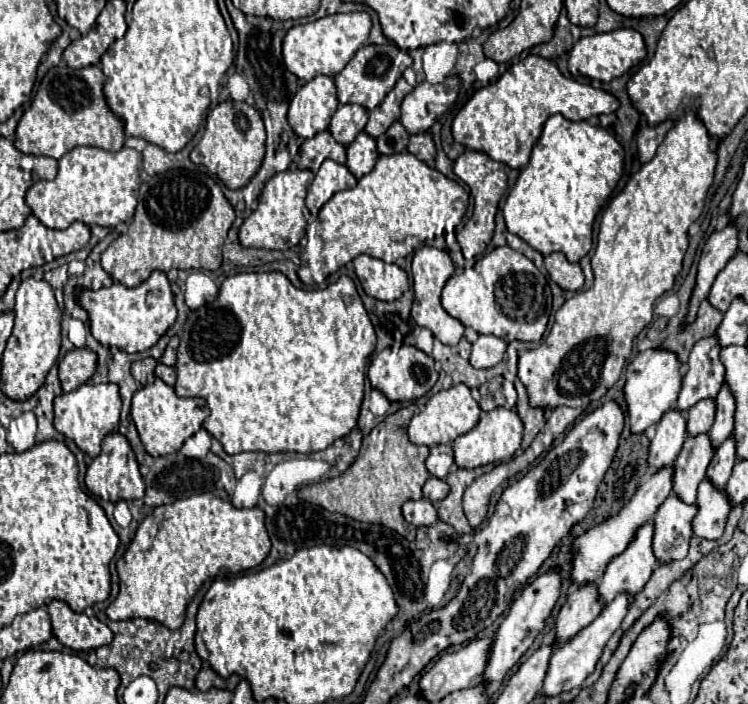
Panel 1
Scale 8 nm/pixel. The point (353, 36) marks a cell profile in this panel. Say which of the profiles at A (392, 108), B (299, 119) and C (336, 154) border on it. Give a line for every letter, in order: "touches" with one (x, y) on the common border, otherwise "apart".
A: apart
B: touches (316, 76)
C: apart

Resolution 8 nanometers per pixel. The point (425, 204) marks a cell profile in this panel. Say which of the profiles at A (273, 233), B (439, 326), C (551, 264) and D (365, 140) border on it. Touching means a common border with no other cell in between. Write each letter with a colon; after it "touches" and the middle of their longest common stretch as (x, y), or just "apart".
A: touches (305, 230)
B: touches (420, 247)
C: apart
D: touches (371, 169)

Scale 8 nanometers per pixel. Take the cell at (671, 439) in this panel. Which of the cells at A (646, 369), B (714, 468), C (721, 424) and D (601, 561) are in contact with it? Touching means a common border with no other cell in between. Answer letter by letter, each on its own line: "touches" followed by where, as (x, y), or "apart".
A: touches (663, 414)
B: apart
C: apart
D: touches (663, 465)

